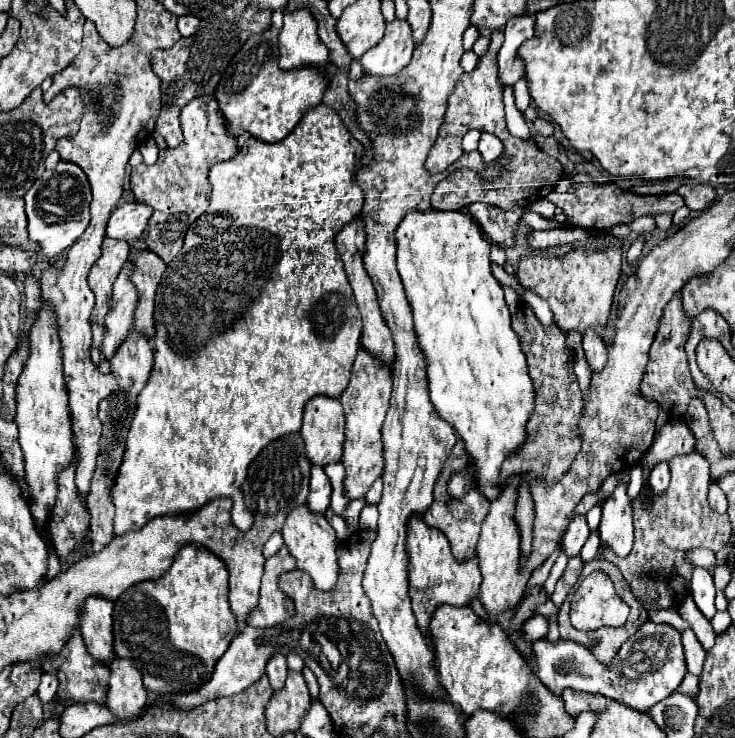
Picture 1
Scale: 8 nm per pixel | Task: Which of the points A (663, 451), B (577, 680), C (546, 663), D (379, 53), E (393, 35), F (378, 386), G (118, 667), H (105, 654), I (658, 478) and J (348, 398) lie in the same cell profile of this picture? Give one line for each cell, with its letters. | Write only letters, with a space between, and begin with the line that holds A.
A
B C
D E
F J
G
H
I

